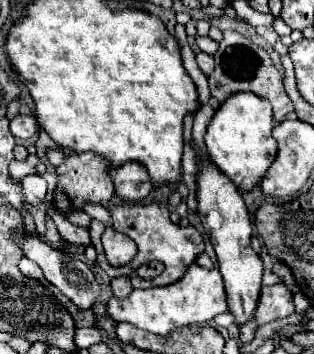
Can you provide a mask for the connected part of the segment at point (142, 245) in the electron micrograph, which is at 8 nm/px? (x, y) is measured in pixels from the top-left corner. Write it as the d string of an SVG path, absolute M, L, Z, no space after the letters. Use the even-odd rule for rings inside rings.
M152 201L152 203L130 203L130 205L124 203L124 205L112 205L112 207L108 207L108 213L110 213L110 217L112 217L112 227L114 227L114 231L128 235L128 237L136 243L138 253L136 253L136 257L134 257L128 265L124 265L124 267L112 267L112 265L106 261L104 251L102 251L102 245L100 245L100 237L102 237L106 225L100 223L100 221L96 221L96 219L92 219L88 231L90 231L92 245L96 247L96 253L98 253L96 261L98 261L98 265L108 273L110 279L124 277L124 275L130 277L134 289L146 289L146 287L156 287L156 285L172 285L174 281L178 281L178 279L182 277L184 269L186 269L190 263L194 263L196 255L204 251L204 241L202 241L200 231L198 231L198 229L192 229L192 227L186 227L186 229L184 229L184 227L180 227L180 225L174 225L174 223L170 221L170 217L168 217L168 215L170 215L170 213L168 213L168 205L164 205L164 203ZM150 261L162 263L162 265L164 265L164 271L162 271L156 279L150 279L150 281L136 277L136 267L140 267L140 265L144 265L144 263L150 263Z

